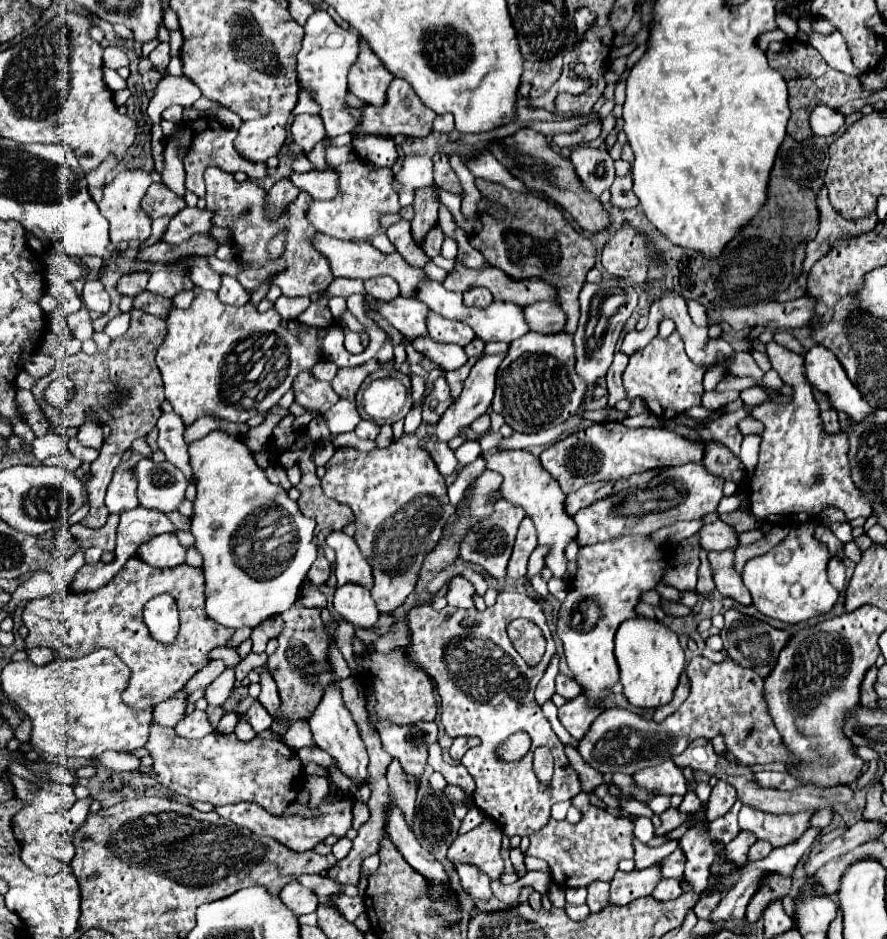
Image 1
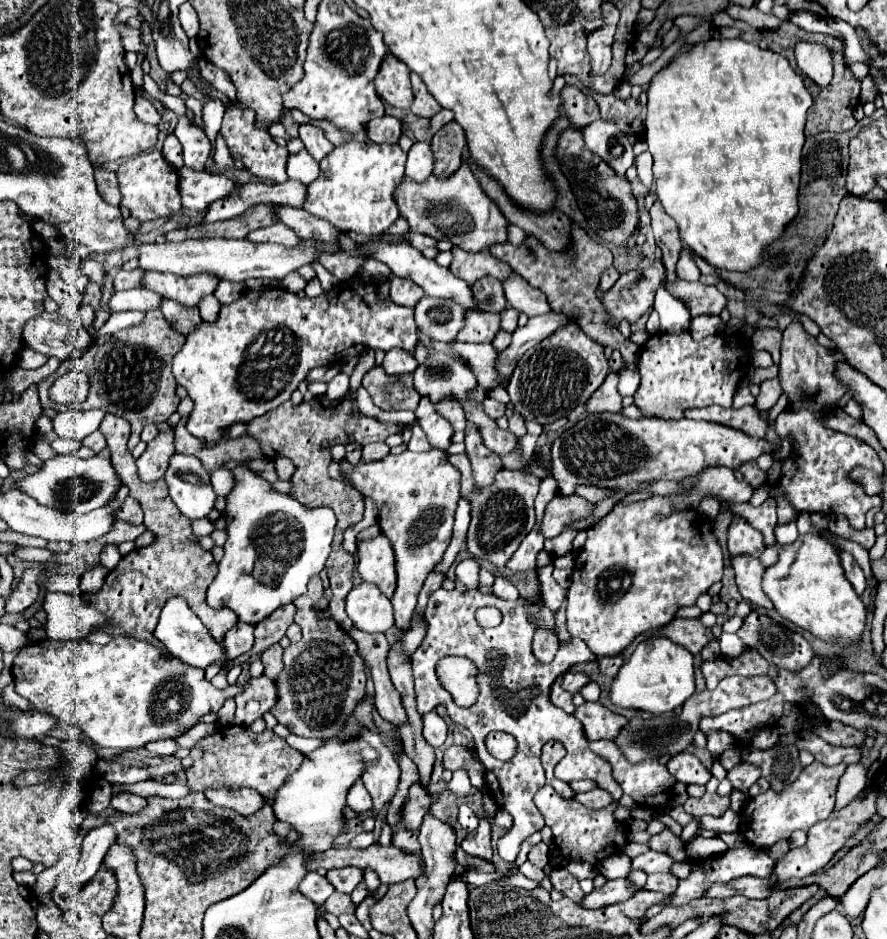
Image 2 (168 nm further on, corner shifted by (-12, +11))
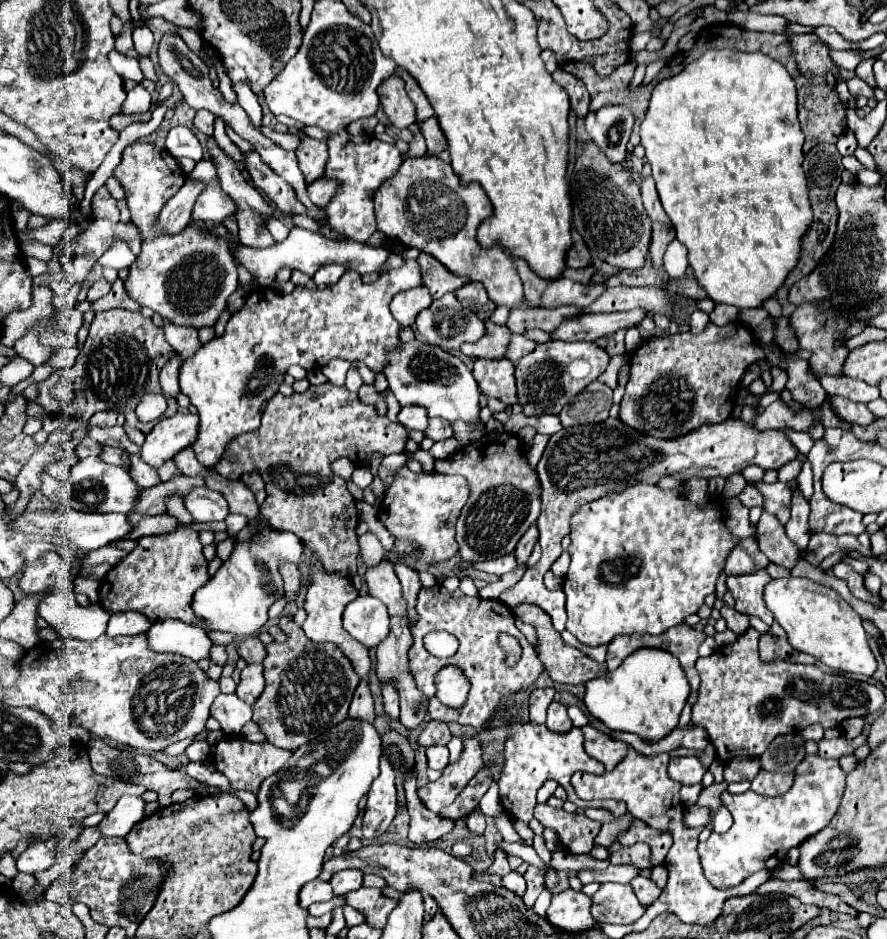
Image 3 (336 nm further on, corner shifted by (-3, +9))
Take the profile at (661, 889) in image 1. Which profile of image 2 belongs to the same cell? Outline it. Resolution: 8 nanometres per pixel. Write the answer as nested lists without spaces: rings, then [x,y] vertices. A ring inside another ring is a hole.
[[[667,872],[667,874],[651,874],[651,876],[647,878],[645,888],[647,888],[647,890],[661,892],[661,894],[665,894],[665,896],[671,896],[671,894],[675,892],[677,884],[679,884],[679,878],[673,876],[671,872]]]

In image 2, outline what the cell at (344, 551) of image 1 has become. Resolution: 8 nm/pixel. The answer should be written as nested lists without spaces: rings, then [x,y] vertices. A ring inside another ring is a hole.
[[[379,534],[377,538],[361,540],[357,544],[357,572],[365,582],[375,584],[385,596],[393,596],[395,590],[395,556],[391,542]]]

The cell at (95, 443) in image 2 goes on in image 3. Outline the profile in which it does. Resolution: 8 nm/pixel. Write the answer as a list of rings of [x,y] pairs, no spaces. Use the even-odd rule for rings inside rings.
[[[82,440],[80,442],[80,446],[78,446],[78,450],[76,450],[76,456],[82,460],[82,458],[86,458],[86,456],[100,456],[102,454],[102,444],[98,444],[98,442],[94,442],[94,440]]]

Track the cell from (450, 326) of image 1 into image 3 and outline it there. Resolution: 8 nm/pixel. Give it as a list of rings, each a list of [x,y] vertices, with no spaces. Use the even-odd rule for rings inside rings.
[[[486,320],[486,338],[478,340],[476,344],[466,344],[460,350],[470,358],[488,358],[500,360],[506,358],[506,348],[510,344],[510,330],[506,326],[498,326]]]

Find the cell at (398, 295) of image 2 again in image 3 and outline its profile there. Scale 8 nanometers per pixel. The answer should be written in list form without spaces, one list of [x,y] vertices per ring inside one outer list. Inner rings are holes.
[[[416,286],[404,292],[398,292],[390,302],[390,312],[400,326],[414,326],[416,316],[430,308],[432,296],[426,286]]]

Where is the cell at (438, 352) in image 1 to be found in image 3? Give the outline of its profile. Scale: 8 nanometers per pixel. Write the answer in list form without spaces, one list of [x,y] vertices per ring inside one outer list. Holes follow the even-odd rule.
[[[476,360],[474,378],[486,396],[498,398],[506,406],[518,402],[514,364],[510,360]]]

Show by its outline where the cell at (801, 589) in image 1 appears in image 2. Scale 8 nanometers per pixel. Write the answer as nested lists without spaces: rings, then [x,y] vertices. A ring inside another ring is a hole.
[[[819,534],[799,536],[793,544],[775,544],[779,560],[763,574],[763,592],[789,622],[825,640],[857,642],[865,628],[865,604],[845,578],[837,548]]]

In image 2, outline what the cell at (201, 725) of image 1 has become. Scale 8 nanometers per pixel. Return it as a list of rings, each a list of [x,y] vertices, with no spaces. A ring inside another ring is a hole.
[[[125,636],[113,638],[109,644],[89,644],[89,642],[53,642],[39,640],[25,646],[17,660],[13,660],[13,678],[17,678],[15,690],[27,698],[39,712],[57,718],[61,724],[77,726],[95,746],[99,748],[141,748],[153,740],[165,740],[179,736],[183,728],[193,728],[203,714],[217,714],[223,702],[237,696],[237,686],[227,690],[217,690],[205,680],[205,670],[191,668],[181,660],[165,660],[163,652],[141,640],[131,640]]]

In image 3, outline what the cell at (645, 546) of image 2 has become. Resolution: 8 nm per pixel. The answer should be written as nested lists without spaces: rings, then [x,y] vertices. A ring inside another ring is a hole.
[[[634,484],[634,486],[628,486],[622,492],[614,492],[614,494],[608,494],[604,498],[598,498],[598,500],[590,502],[590,504],[580,506],[570,518],[570,538],[572,538],[572,542],[568,546],[568,552],[572,556],[572,562],[570,562],[570,570],[564,578],[566,610],[568,610],[566,630],[570,630],[580,642],[584,642],[588,646],[602,646],[602,644],[610,644],[612,638],[616,638],[620,634],[634,634],[634,632],[638,632],[638,634],[662,634],[668,628],[684,622],[686,616],[696,614],[698,608],[704,604],[704,598],[716,590],[716,580],[724,570],[726,558],[740,544],[740,538],[728,532],[722,512],[724,512],[724,508],[722,508],[722,500],[718,496],[712,496],[700,508],[698,504],[690,502],[684,494],[678,494],[676,490],[662,490],[654,484]]]

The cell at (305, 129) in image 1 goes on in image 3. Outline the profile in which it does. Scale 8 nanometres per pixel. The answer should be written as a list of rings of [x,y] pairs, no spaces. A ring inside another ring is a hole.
[[[300,134],[300,136],[302,136],[302,146],[296,150],[296,156],[308,186],[314,180],[324,176],[324,168],[328,162],[328,146],[326,142],[318,142],[314,138],[308,138],[306,134]]]

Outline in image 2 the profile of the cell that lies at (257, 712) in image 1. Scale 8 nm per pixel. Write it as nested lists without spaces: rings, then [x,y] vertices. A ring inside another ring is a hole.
[[[267,676],[251,678],[245,684],[245,692],[235,698],[237,712],[235,712],[235,724],[237,726],[249,726],[253,720],[267,714],[275,702],[277,702],[277,686]]]

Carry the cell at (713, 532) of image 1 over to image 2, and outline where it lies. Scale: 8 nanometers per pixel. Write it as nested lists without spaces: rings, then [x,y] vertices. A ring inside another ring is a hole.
[[[733,516],[729,528],[727,528],[729,540],[727,540],[727,548],[729,554],[751,554],[751,556],[759,556],[765,548],[763,544],[763,536],[759,530],[755,530],[743,516]]]

